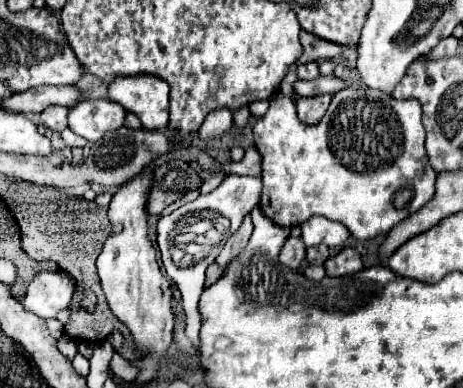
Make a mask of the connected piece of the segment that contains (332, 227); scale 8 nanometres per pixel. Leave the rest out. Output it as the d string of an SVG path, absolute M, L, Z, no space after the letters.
M311 217L307 223L301 225L301 239L307 247L311 245L329 245L329 247L339 247L349 239L349 231L343 223L331 221L327 217Z

